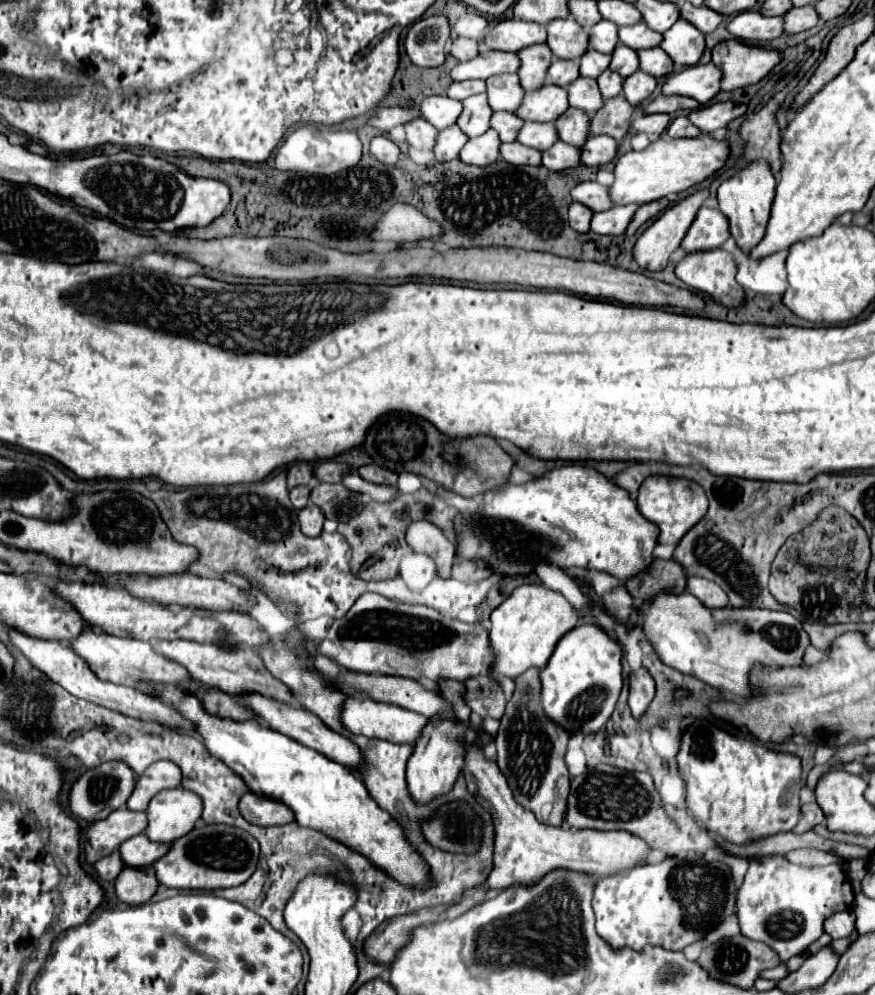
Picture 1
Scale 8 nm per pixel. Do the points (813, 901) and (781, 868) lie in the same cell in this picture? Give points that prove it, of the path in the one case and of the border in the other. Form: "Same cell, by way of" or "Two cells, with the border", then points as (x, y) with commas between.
Same cell, by way of (796, 883)

